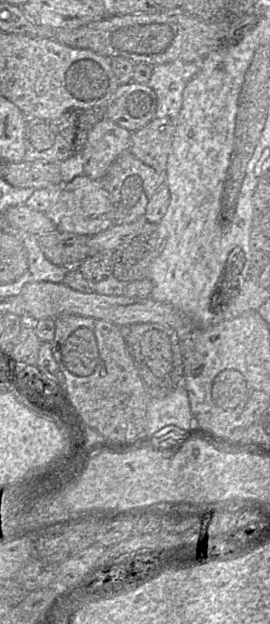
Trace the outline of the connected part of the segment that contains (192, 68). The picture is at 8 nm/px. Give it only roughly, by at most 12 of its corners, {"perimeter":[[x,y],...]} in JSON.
{"perimeter":[[200,63],[154,66],[147,84],[156,118],[176,119]]}

